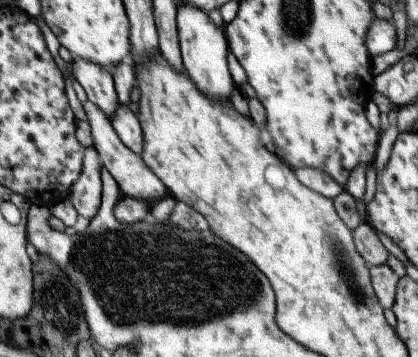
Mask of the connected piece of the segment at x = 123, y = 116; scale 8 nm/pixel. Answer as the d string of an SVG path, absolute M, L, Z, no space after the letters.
M120 103L111 114L111 123L117 137L137 155L143 151L144 135L140 121L128 105Z

